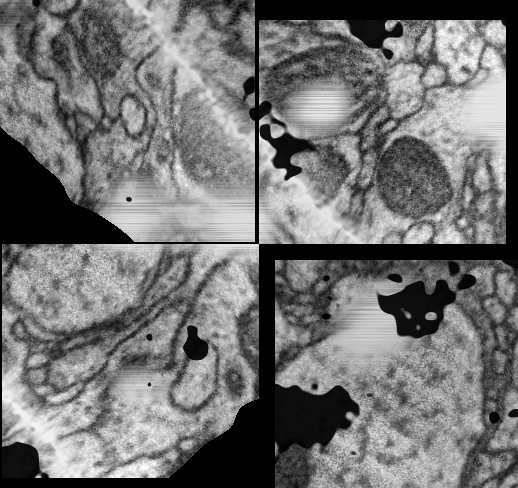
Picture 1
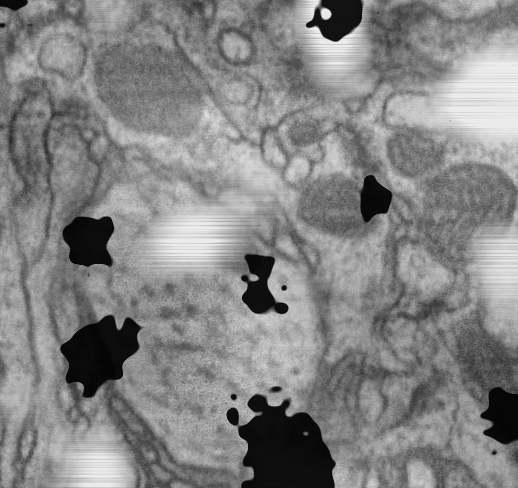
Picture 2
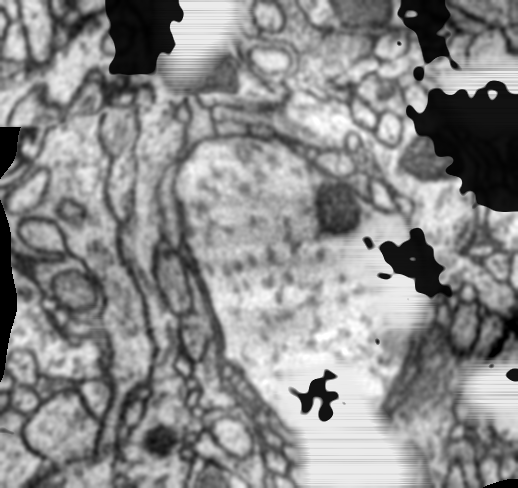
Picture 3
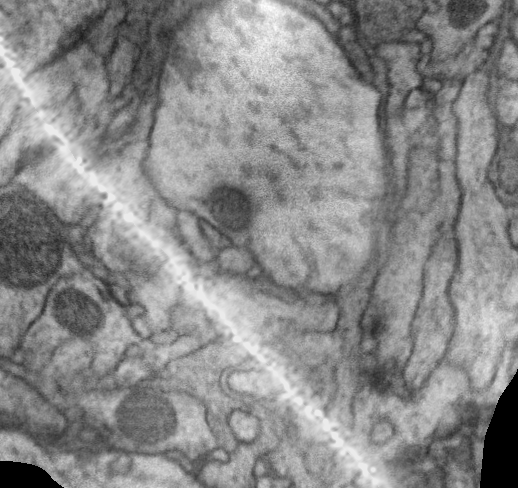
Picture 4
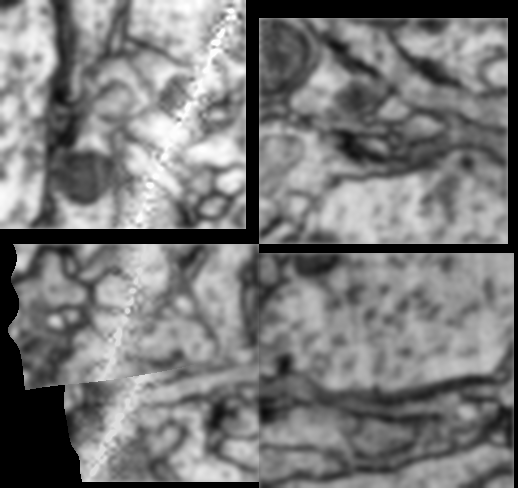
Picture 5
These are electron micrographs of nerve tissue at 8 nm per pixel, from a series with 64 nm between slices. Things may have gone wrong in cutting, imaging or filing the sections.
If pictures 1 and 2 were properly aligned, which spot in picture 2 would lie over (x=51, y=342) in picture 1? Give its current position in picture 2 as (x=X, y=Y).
(x=106, y=164)

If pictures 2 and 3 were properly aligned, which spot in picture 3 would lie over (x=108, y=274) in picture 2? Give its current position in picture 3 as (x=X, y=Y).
(x=207, y=234)

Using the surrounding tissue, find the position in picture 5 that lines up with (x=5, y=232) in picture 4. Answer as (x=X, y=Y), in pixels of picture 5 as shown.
(x=264, y=39)

